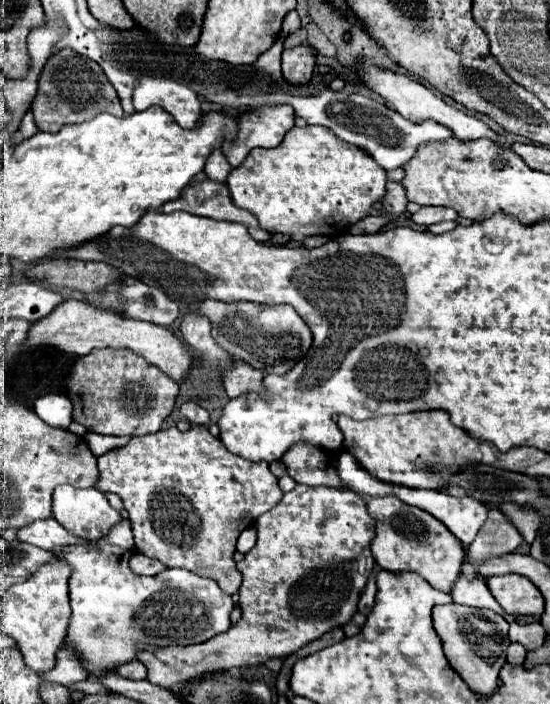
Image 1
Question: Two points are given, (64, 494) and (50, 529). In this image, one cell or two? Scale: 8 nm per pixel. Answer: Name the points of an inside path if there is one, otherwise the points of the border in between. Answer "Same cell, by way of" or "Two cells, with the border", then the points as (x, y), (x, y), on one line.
Two cells, with the border (52, 516), (67, 531), (71, 531), (73, 535), (95, 542)

